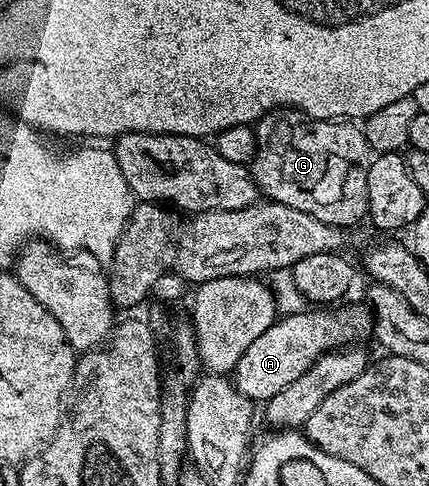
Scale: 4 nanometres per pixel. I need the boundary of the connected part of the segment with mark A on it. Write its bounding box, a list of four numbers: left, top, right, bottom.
[235,304,373,402]

